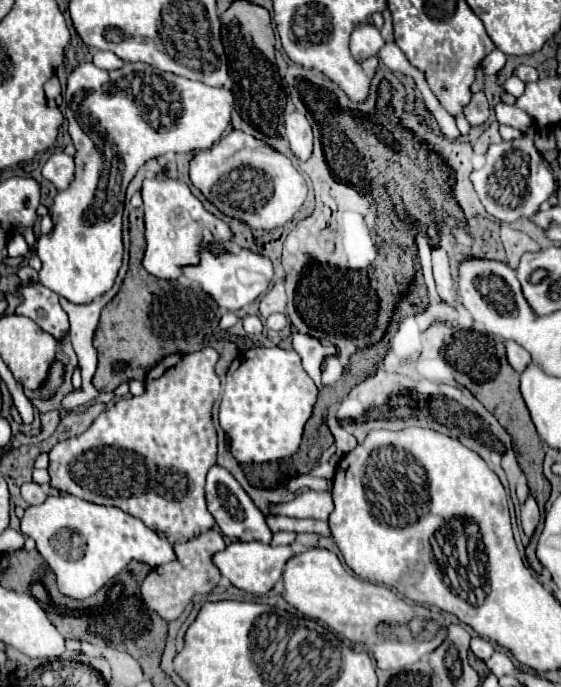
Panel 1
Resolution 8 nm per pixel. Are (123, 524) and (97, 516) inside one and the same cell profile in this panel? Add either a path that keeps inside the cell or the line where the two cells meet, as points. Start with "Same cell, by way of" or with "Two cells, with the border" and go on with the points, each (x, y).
Same cell, by way of (110, 526)

